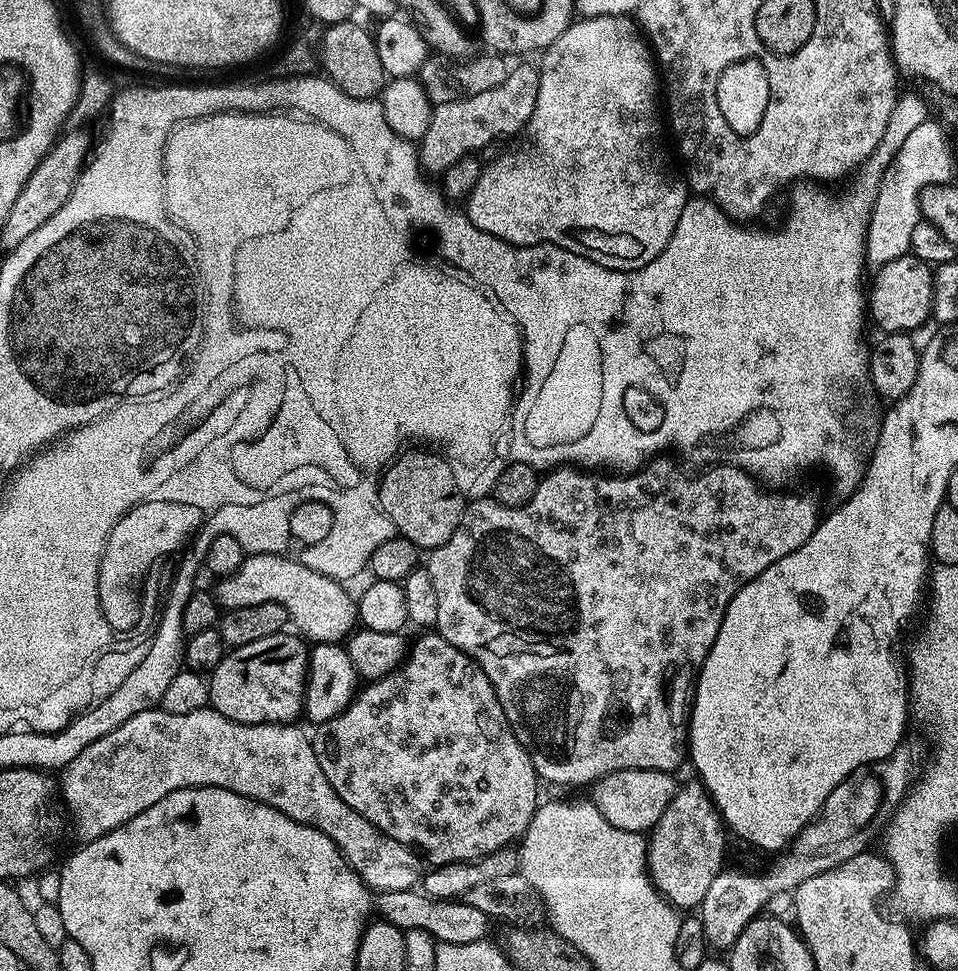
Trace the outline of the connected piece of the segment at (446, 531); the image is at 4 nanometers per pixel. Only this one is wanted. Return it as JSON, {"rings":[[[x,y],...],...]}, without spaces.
{"rings":[[[407,455],[399,465],[386,474],[387,480],[379,487],[383,491],[383,501],[378,505],[390,518],[393,529],[405,536],[421,550],[431,550],[442,546],[458,530],[460,516],[464,513],[466,500],[456,493],[458,478],[448,473],[442,458],[433,456]]]}

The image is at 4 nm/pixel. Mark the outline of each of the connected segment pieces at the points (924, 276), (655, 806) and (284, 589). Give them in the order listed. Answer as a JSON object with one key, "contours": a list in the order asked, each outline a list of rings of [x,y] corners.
{"contours":[[[[906,255],[906,256],[899,256],[894,260],[894,262],[886,262],[885,264],[879,265],[875,269],[876,272],[876,277],[873,278],[871,277],[870,280],[870,287],[867,289],[866,292],[866,312],[867,315],[870,317],[871,323],[872,320],[874,323],[877,324],[878,327],[881,329],[879,330],[881,333],[887,334],[890,332],[907,332],[909,334],[915,333],[915,328],[920,328],[923,326],[924,323],[929,323],[931,314],[932,314],[932,274],[933,274],[933,269],[929,267],[929,265],[925,264],[924,261],[919,260],[914,255]]],[[[620,770],[597,780],[591,787],[590,800],[612,826],[644,834],[657,824],[666,806],[676,796],[678,782],[674,779],[673,773],[660,770]]],[[[248,554],[245,555],[242,566],[229,576],[219,577],[215,581],[216,592],[214,599],[221,609],[249,608],[250,606],[262,606],[263,604],[280,604],[288,611],[288,619],[293,625],[301,628],[299,631],[312,644],[339,644],[347,641],[358,624],[358,604],[347,592],[345,585],[338,580],[326,578],[326,574],[318,574],[318,570],[310,570],[310,566],[300,563],[299,559],[284,560],[283,555],[274,554]]]]}

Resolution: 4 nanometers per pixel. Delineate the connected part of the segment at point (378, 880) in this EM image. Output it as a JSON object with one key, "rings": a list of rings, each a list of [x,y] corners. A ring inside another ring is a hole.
{"rings":[[[159,706],[146,710],[142,714],[134,714],[134,718],[130,718],[126,722],[122,722],[122,726],[110,730],[110,734],[98,738],[98,742],[90,742],[90,746],[86,746],[86,750],[82,750],[82,754],[78,754],[74,758],[74,762],[70,762],[62,769],[61,776],[64,777],[59,777],[58,792],[61,797],[64,795],[64,804],[72,811],[70,824],[71,827],[72,824],[76,827],[77,841],[87,842],[97,840],[99,836],[104,836],[110,830],[114,830],[118,826],[130,822],[130,818],[142,814],[142,810],[150,810],[150,806],[154,806],[154,802],[162,802],[162,798],[166,798],[166,794],[174,794],[183,788],[225,788],[234,794],[242,794],[246,798],[262,802],[266,806],[270,806],[274,810],[286,814],[286,818],[294,818],[294,822],[322,830],[322,834],[326,834],[326,838],[330,838],[330,842],[334,842],[334,846],[338,846],[338,850],[344,855],[348,865],[356,871],[358,878],[373,893],[413,891],[421,883],[426,871],[425,861],[413,849],[408,848],[402,842],[398,842],[394,838],[382,834],[382,830],[378,830],[378,826],[374,826],[374,822],[362,818],[362,814],[358,814],[358,810],[350,810],[350,806],[346,806],[346,802],[342,802],[342,798],[338,798],[334,786],[330,786],[330,778],[326,778],[326,774],[322,774],[322,766],[318,766],[318,758],[314,754],[314,746],[312,745],[309,733],[306,734],[302,729],[296,727],[295,723],[239,724],[222,714],[218,714],[216,709],[211,706],[202,710],[194,710],[194,714],[170,714]]]}

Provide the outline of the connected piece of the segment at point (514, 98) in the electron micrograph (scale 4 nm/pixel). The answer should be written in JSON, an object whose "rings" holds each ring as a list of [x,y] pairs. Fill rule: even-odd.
{"rings":[[[535,63],[520,64],[511,69],[506,82],[498,82],[494,90],[482,90],[482,94],[470,94],[450,102],[442,102],[435,105],[430,118],[430,126],[426,126],[426,134],[418,141],[420,153],[420,166],[425,173],[437,172],[443,174],[448,168],[454,166],[465,156],[479,153],[479,148],[500,140],[503,136],[515,137],[523,131],[528,124],[530,114],[534,112],[534,102],[538,100],[538,82],[540,81],[540,69]]]}

